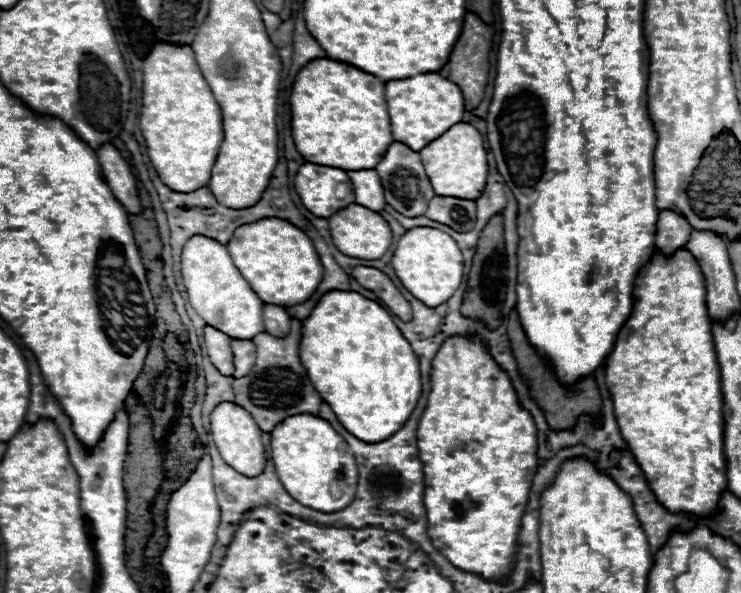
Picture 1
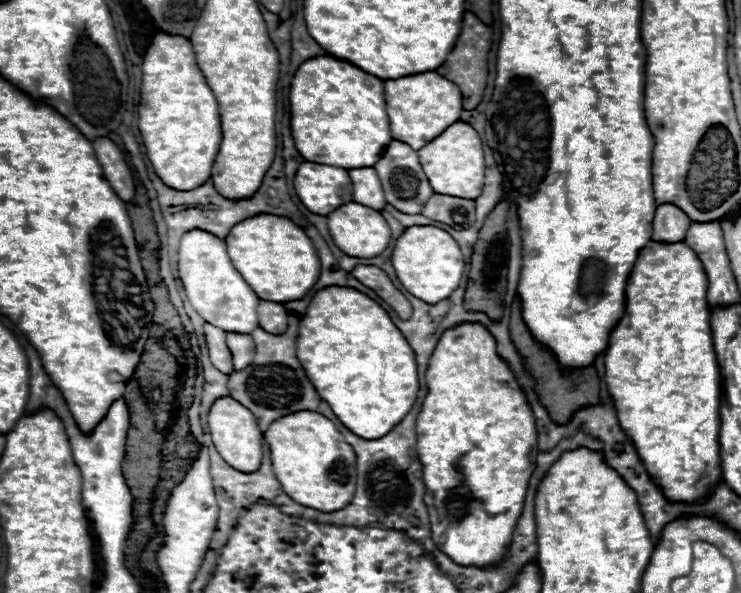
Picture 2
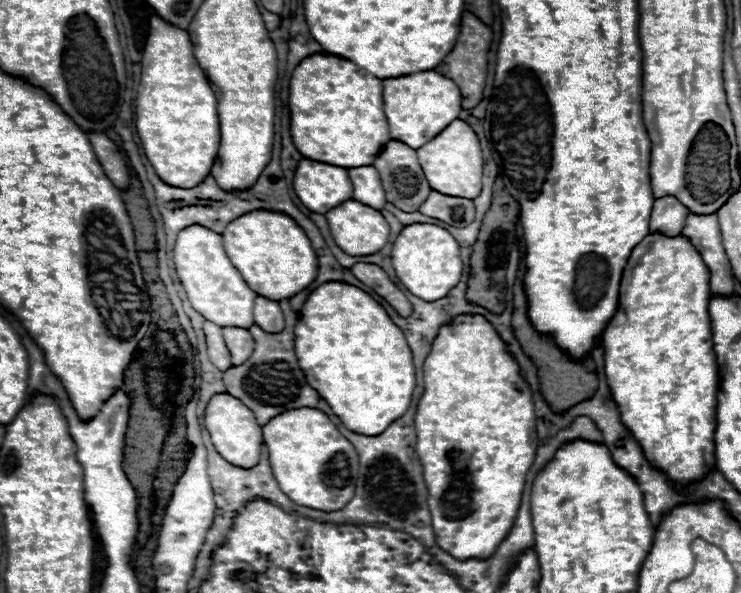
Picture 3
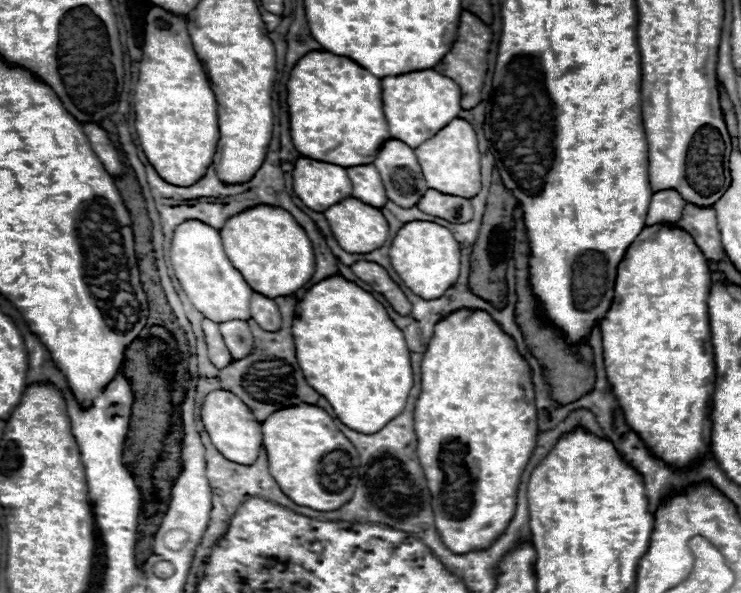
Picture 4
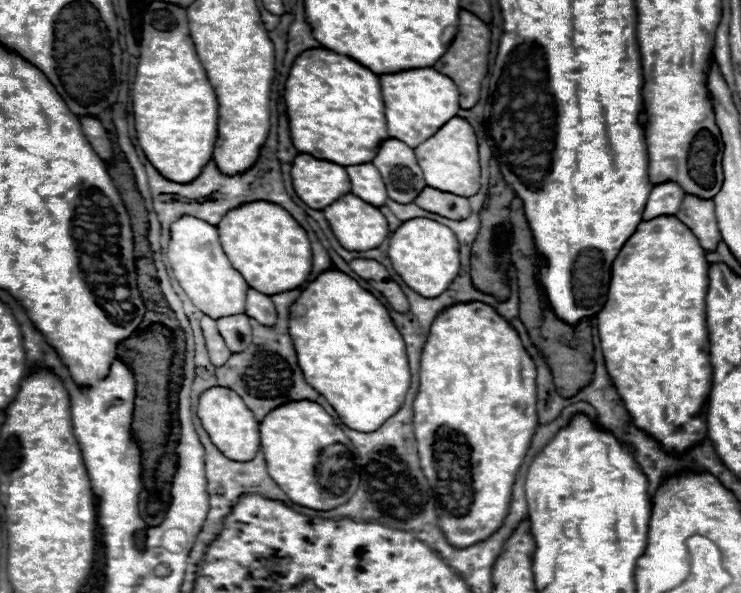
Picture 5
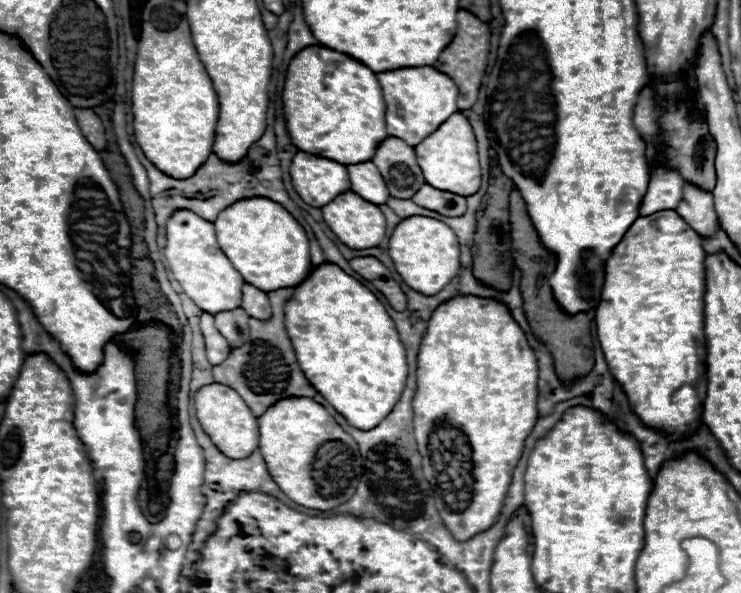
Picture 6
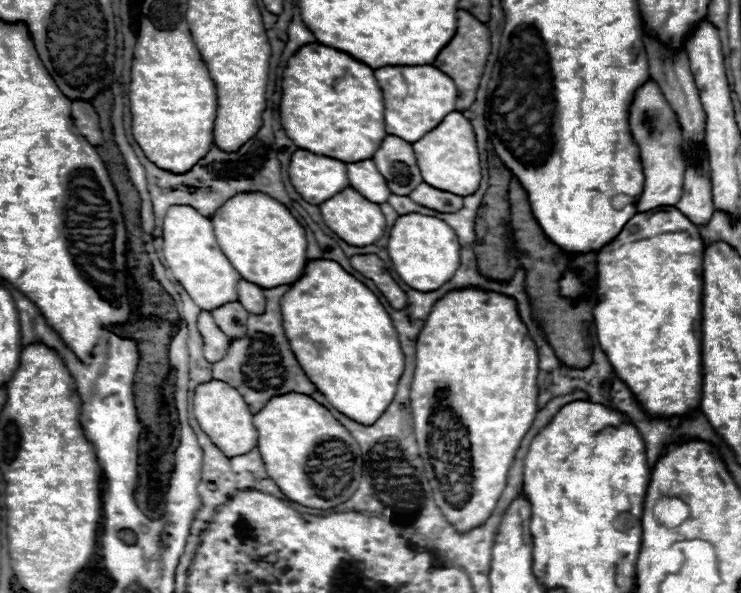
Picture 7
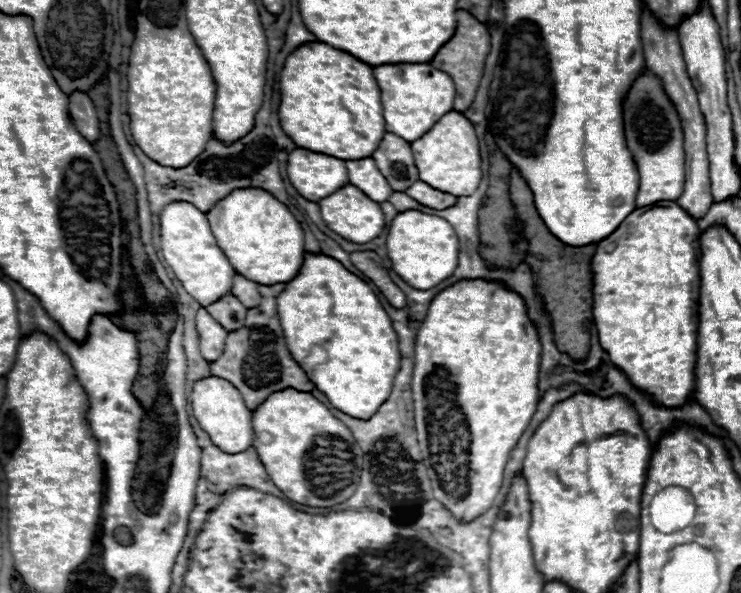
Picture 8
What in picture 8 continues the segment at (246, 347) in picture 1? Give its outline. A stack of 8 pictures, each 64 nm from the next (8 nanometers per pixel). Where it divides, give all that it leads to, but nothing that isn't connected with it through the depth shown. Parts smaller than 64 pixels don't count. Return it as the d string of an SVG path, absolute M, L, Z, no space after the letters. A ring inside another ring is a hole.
M226 294L220 300L216 300L214 304L210 304L206 308L226 330L232 328L240 328L240 324L244 324L244 316L246 316L246 306L240 304L240 300L236 300L236 296Z

